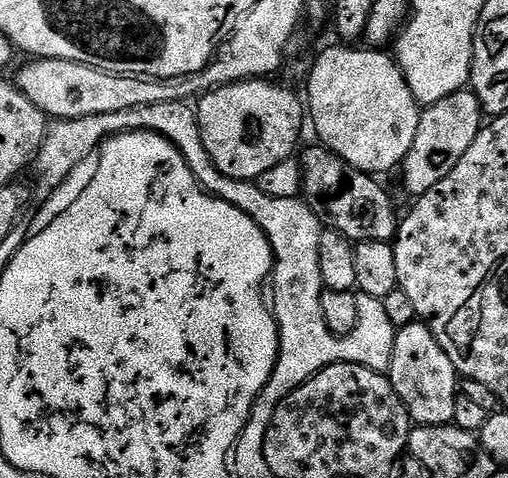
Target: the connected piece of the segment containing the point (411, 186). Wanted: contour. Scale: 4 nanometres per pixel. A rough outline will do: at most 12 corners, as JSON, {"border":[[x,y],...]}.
{"border":[[470,89],[422,112],[401,164],[411,197],[465,157],[484,119]]}

